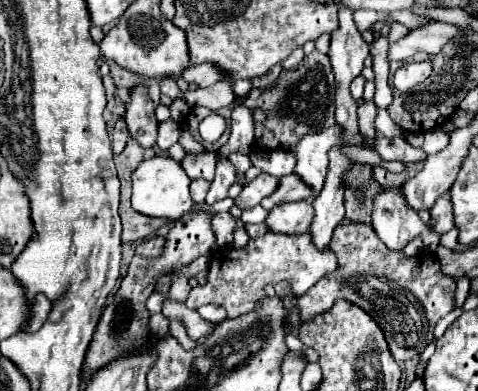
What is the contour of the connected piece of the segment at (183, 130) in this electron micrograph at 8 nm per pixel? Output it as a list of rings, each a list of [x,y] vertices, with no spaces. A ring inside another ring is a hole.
[[[186,122],[180,124],[180,140],[178,140],[178,144],[180,144],[188,154],[206,154],[206,152],[208,152],[208,150],[192,136],[192,132],[190,132],[190,128],[188,128]]]

